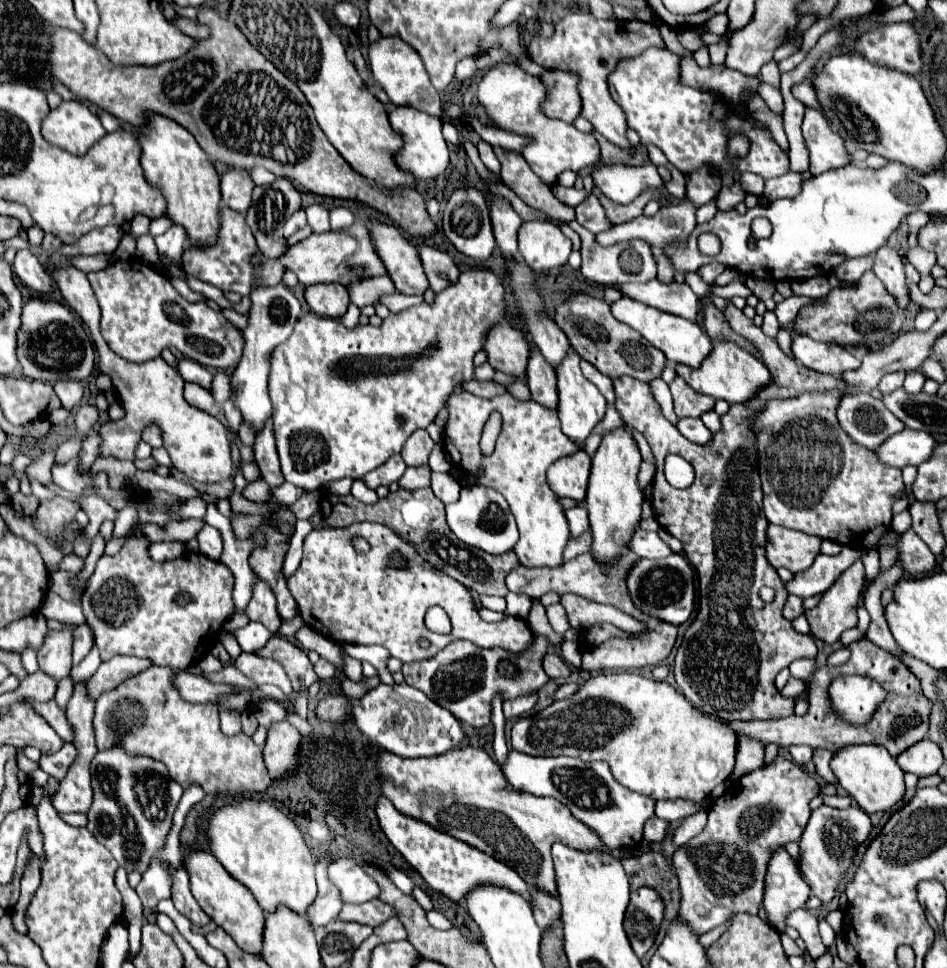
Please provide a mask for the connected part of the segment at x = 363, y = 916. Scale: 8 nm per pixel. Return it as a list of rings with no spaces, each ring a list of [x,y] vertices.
[[[374,898],[364,904],[344,904],[338,914],[338,920],[358,922],[358,924],[366,924],[366,926],[380,926],[392,916],[396,916],[396,912],[382,900]]]

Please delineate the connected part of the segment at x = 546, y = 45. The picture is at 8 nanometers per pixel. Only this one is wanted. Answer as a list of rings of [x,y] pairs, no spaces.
[[[570,12],[560,22],[554,24],[554,34],[544,38],[542,34],[534,34],[528,44],[528,56],[542,66],[544,70],[564,70],[578,76],[578,92],[582,98],[582,116],[610,142],[628,148],[626,140],[626,116],[622,116],[622,108],[614,104],[608,88],[606,76],[614,70],[618,60],[624,56],[638,56],[650,46],[664,46],[658,26],[640,20],[596,20],[588,12]]]

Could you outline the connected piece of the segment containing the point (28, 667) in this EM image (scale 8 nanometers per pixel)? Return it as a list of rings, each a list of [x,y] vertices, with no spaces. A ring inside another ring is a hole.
[[[28,647],[21,654],[22,663],[24,665],[24,669],[27,672],[36,672],[39,670],[37,652],[35,649]]]

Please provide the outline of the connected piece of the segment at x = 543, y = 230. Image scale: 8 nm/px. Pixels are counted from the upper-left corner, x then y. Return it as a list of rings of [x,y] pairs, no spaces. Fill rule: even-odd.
[[[524,222],[518,230],[520,256],[532,270],[564,266],[572,252],[572,242],[552,222]]]

